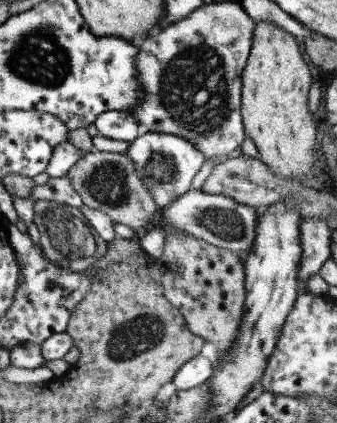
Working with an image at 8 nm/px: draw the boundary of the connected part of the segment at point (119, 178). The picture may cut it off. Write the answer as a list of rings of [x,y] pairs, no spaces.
[[[91,150],[71,166],[66,176],[73,190],[81,197],[83,205],[107,213],[113,223],[139,232],[150,226],[153,212],[158,207],[139,180],[133,162],[124,153]]]

